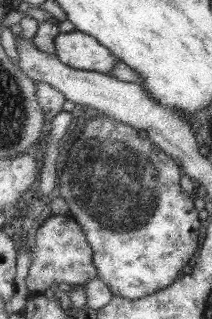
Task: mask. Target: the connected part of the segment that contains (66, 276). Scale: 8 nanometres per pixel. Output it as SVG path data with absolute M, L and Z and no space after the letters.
M69 213L56 216L51 215L42 221L42 224L36 230L35 240L27 243L30 246L31 257L29 271L25 277L25 285L30 294L42 295L49 285L61 284L64 287L85 285L96 277L98 269L93 263L93 251L86 241L85 233L81 229L81 225Z

